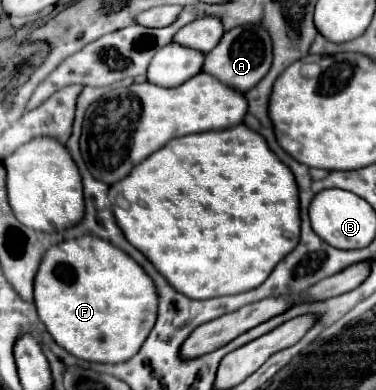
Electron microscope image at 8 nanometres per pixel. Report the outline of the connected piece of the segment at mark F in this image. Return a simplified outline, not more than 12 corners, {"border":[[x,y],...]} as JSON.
{"border":[[96,236],[44,254],[40,320],[80,360],[120,364],[156,324],[156,286]]}

